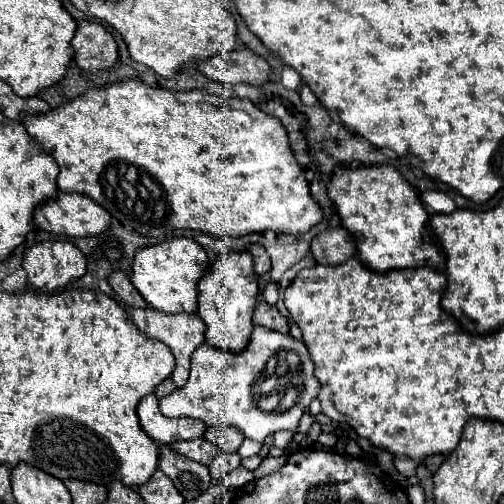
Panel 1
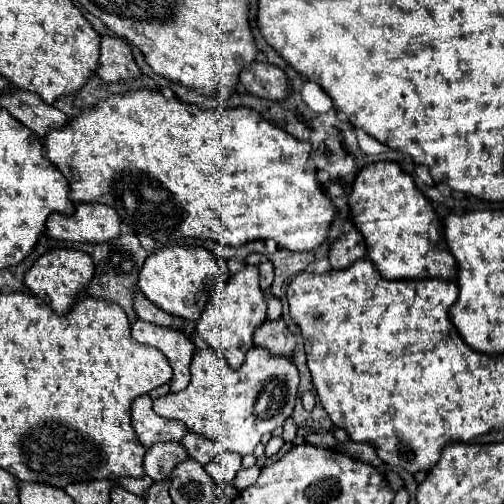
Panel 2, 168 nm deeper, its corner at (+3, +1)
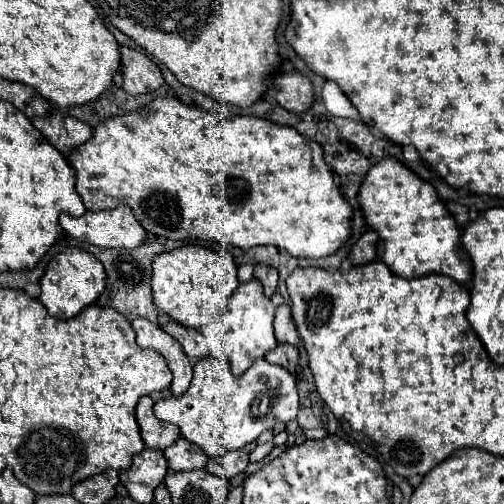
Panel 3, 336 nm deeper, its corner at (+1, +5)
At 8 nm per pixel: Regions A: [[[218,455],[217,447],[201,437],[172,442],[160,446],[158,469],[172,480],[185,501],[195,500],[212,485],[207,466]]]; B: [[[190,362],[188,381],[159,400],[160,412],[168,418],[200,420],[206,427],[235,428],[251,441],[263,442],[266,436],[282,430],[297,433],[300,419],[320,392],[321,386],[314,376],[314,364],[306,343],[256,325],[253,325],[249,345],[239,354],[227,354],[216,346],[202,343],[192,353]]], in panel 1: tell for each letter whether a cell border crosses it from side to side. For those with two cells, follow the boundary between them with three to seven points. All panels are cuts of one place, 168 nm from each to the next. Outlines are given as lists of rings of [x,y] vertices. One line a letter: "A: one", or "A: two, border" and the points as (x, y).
A: two, border (166, 446), (167, 449), (186, 458), (203, 463), (206, 466)
B: one

